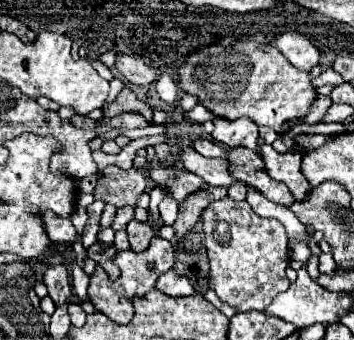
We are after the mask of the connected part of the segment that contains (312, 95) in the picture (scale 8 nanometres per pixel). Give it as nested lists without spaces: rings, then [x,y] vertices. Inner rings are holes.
[[[240,40],[232,46],[204,46],[192,52],[186,62],[178,68],[178,86],[186,92],[198,98],[198,102],[214,112],[220,118],[226,120],[238,120],[242,116],[256,122],[256,126],[270,126],[274,130],[280,130],[284,122],[288,120],[300,120],[308,114],[312,102],[316,100],[316,88],[310,82],[308,72],[302,72],[294,68],[284,54],[280,54],[278,48],[270,44],[260,44],[254,40]]]

